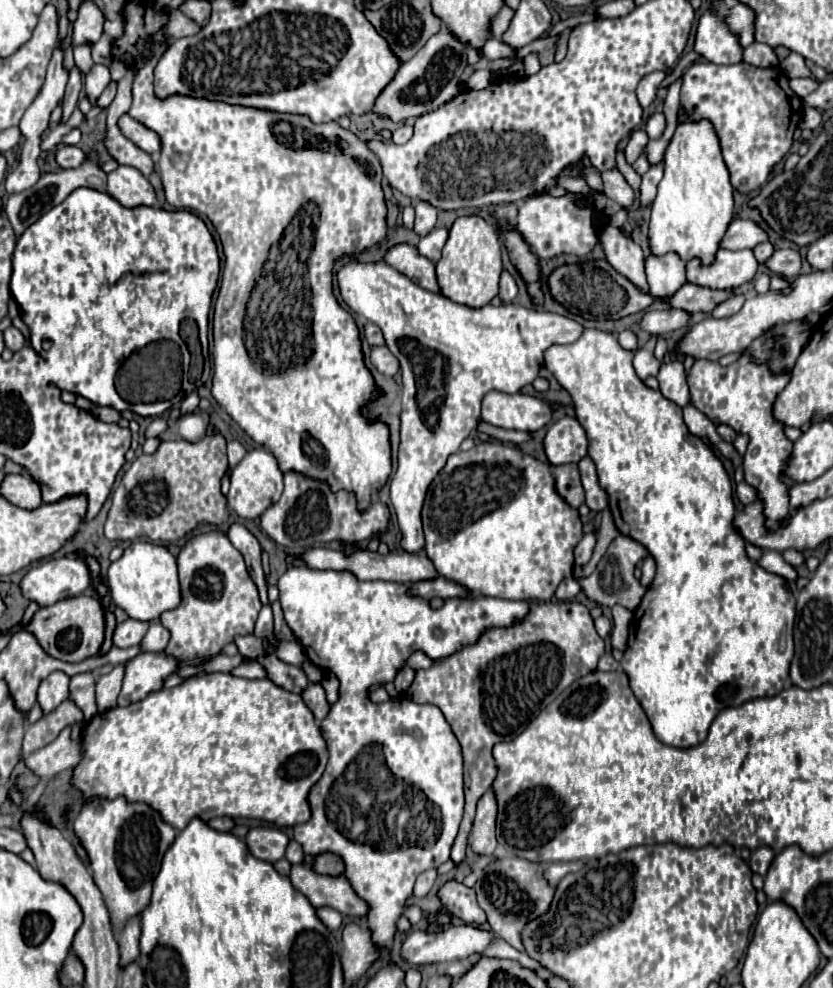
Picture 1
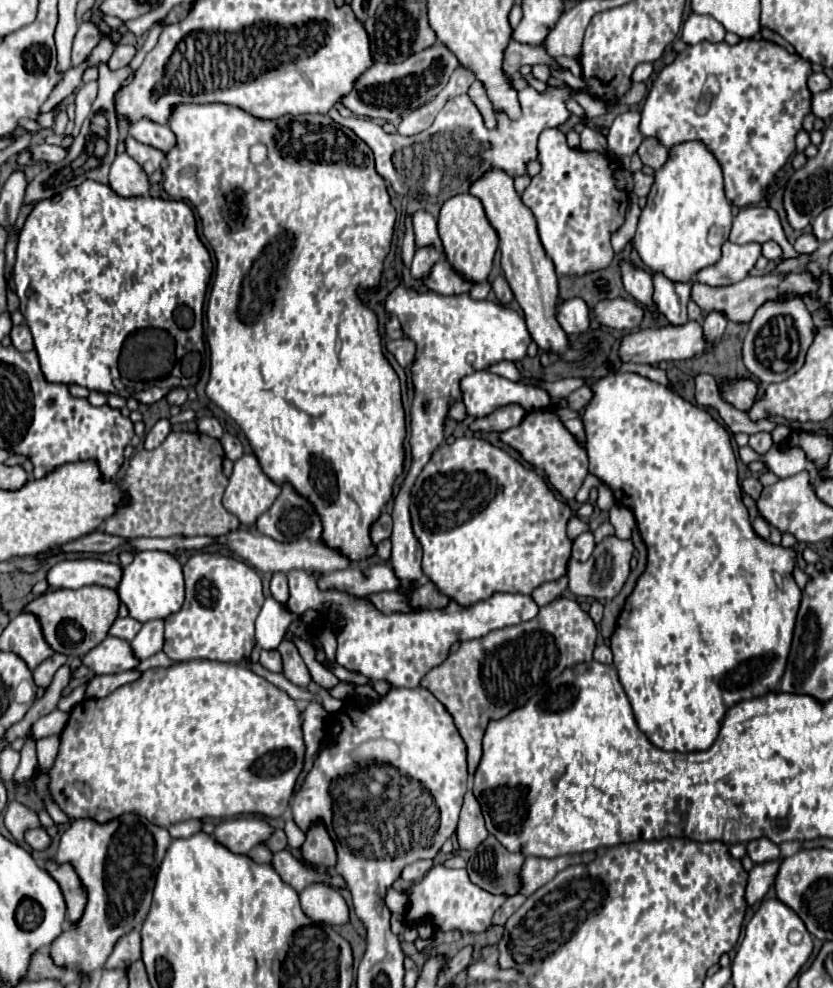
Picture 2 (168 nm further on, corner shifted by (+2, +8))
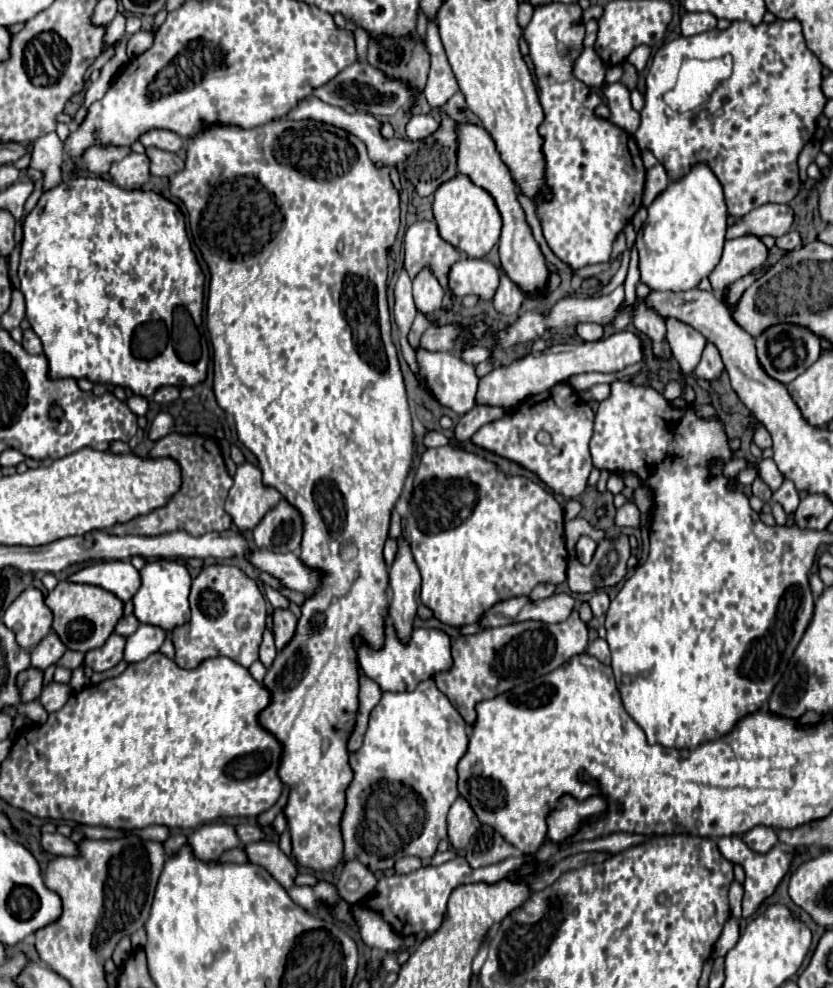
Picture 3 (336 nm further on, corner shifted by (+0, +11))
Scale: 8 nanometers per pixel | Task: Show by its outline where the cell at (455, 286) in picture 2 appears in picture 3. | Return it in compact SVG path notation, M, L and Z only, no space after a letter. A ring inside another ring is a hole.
M466 256L456 262L448 274L450 290L458 298L474 294L482 300L492 300L498 288L498 280L500 274L494 264L490 264L488 260L472 260Z

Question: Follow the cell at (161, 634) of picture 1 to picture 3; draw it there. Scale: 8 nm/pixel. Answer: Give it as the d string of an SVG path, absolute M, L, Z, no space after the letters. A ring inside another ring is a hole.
M140 624L140 628L132 636L126 638L124 660L128 664L134 664L134 662L148 658L150 654L160 650L164 638L166 638L166 632L162 628L150 626L150 624Z

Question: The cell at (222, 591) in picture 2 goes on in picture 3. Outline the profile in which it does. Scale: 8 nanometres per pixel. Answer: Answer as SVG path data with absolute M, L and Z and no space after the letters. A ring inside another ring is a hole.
M206 566L192 582L190 608L190 622L172 632L176 664L180 668L198 668L214 656L232 658L244 668L258 660L258 646L266 628L266 600L258 584L244 576L242 570L236 566Z

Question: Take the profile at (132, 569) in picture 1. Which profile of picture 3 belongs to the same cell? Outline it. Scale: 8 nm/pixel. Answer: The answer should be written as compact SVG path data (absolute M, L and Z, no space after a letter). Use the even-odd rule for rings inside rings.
M148 562L144 570L140 572L142 576L142 586L134 596L134 616L142 624L152 624L158 628L164 628L166 632L172 632L172 628L186 624L190 616L190 606L188 606L188 594L190 594L190 584L192 578L188 574L188 568L180 562Z

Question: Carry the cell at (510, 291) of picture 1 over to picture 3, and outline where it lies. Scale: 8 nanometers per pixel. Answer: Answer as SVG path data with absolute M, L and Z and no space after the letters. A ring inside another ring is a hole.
M502 276L500 286L494 294L496 312L502 314L502 316L514 316L514 314L518 314L522 300L524 300L524 296L522 296L520 288L508 276Z

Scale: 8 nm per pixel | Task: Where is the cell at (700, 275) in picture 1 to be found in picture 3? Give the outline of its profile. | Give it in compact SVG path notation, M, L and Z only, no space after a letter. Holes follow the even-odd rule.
M742 236L724 244L724 254L718 266L708 276L716 294L738 278L760 270L768 260L768 248L756 236Z

